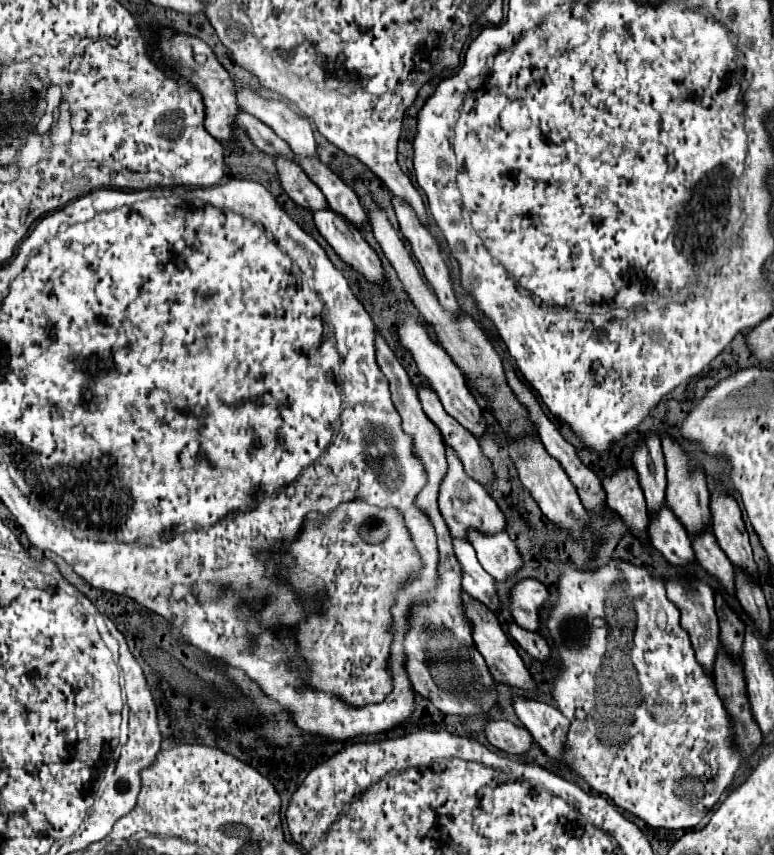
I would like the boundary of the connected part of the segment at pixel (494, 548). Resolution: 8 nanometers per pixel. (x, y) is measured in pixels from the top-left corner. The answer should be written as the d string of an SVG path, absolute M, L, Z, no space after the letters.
M475 528L467 530L469 542L477 552L479 564L485 568L485 572L489 572L495 580L503 582L509 576L513 576L523 560L517 552L517 546L513 540L509 540L509 536L505 532L495 532L495 534L483 534Z

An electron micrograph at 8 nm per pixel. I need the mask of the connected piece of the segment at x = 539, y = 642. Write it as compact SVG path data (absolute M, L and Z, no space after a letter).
M509 622L509 634L511 634L513 640L515 640L523 650L527 650L533 658L545 660L545 658L549 656L549 646L547 646L547 642L543 640L541 634L529 632L529 630L521 628L517 622Z

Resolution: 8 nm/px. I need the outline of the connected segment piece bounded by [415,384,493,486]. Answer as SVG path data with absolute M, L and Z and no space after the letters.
M415 384L415 386L417 386L417 396L423 404L425 414L441 430L445 442L461 456L465 472L469 476L475 476L475 480L481 482L483 486L489 486L493 482L493 470L491 470L489 460L483 456L475 436L469 430L465 430L453 416L445 412L435 390L423 384Z

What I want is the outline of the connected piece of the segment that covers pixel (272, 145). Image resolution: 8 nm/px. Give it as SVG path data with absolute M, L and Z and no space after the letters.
M237 112L235 114L235 126L245 130L247 136L251 138L251 142L261 150L267 152L271 156L275 154L283 154L287 158L293 160L293 152L289 148L289 144L285 144L283 138L279 138L267 124L263 124L261 120L257 120L255 116L247 114L247 112Z

